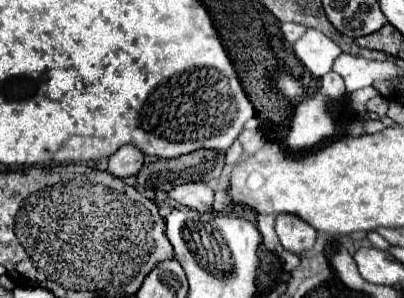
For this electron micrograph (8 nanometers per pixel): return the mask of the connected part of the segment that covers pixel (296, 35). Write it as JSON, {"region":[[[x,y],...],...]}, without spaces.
{"region":[[[282,23],[281,25],[281,33],[289,45],[296,43],[304,31],[306,31],[306,27],[300,23]]]}

